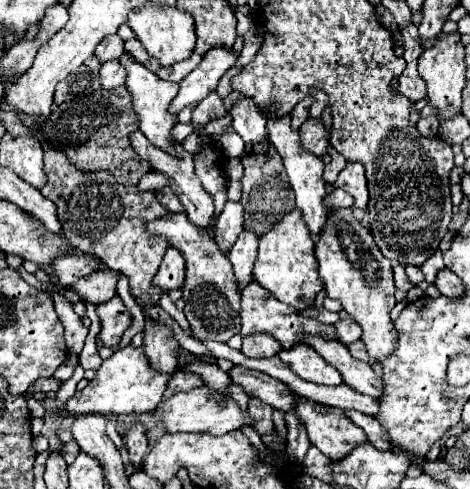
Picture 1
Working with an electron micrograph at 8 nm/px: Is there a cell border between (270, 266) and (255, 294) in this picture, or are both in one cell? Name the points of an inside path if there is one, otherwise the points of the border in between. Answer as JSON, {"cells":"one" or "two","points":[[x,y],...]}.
{"cells":"two","points":[[253,280],[266,288],[266,290],[269,290],[280,302],[289,304],[296,308],[297,311],[301,311]]}

